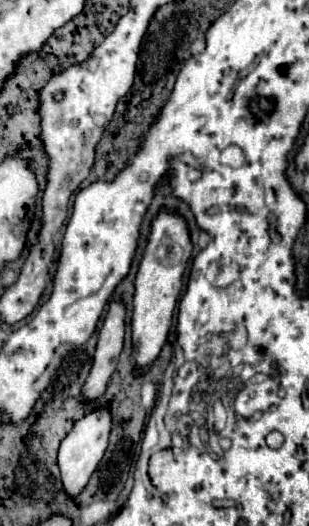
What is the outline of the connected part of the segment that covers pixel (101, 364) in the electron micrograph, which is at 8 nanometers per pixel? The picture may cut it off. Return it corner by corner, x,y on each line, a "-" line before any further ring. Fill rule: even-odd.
111,301
103,327
99,331
91,373
81,389
81,403
91,403
105,395
107,383
117,367
117,359
123,349
123,337
125,337
125,305
121,301

